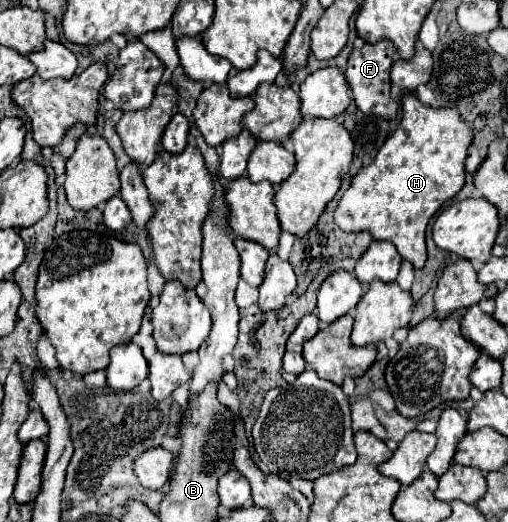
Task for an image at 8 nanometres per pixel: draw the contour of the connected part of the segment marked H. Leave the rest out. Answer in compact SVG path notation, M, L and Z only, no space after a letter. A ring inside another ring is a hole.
M414 95L408 97L410 117L402 119L374 161L352 177L334 213L342 231L370 231L378 239L356 261L354 273L360 283L374 279L394 281L402 259L422 269L426 261L424 233L430 217L464 187L464 159L472 129L460 119L456 109L434 109L422 105Z

